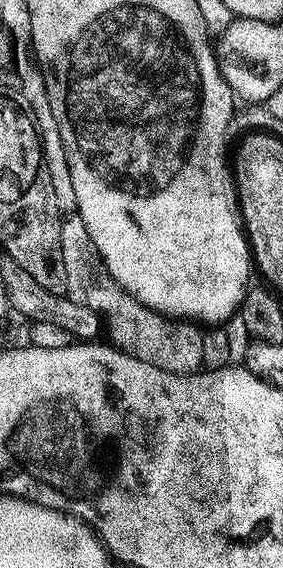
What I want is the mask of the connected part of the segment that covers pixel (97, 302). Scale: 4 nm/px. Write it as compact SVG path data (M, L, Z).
M78 213L63 219L61 253L65 261L66 295L77 301L77 305L89 305L89 309L98 311L100 316L111 318L112 325L124 335L118 342L119 350L149 365L157 365L157 369L178 375L191 375L203 367L204 332L200 324L163 314L132 296L103 263L99 250L93 245L93 237L89 237L89 229L85 229L85 221L81 221Z

